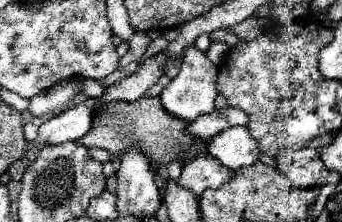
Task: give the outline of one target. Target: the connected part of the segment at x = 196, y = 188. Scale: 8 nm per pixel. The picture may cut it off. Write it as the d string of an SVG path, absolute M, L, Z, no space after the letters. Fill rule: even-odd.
M197 156L195 160L183 166L183 174L179 178L181 186L191 188L197 196L207 188L221 188L229 178L235 176L235 170L225 168L213 156Z

